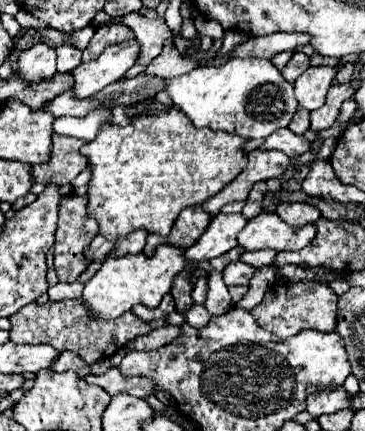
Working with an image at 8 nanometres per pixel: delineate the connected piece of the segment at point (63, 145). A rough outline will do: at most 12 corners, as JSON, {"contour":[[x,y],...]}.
{"contour":[[52,136],[52,158],[34,164],[34,182],[70,184],[86,166],[84,142]]}

